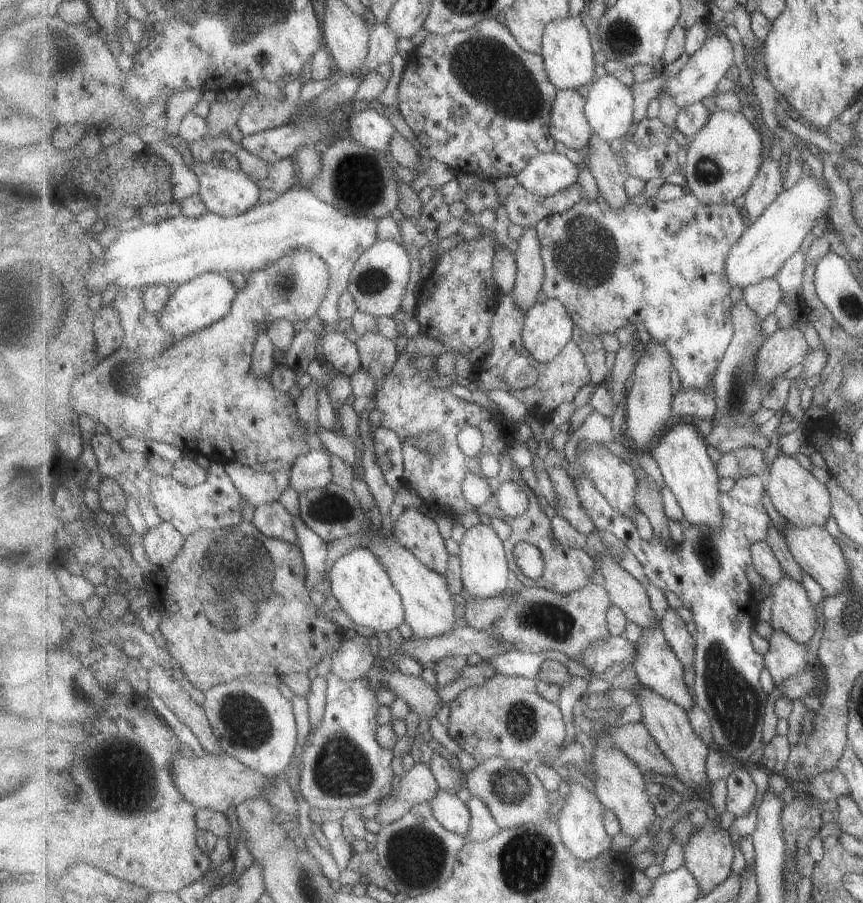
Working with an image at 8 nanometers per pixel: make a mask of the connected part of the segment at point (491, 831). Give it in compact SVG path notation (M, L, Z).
M471 796L466 802L472 814L466 841L483 842L493 838L502 828L496 823L489 810L488 804L482 798Z

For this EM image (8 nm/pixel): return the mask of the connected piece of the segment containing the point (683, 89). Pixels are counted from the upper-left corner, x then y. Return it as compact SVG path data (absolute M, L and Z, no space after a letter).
M723 32L717 36L710 36L703 48L690 56L689 62L683 67L683 70L665 81L664 90L672 96L681 109L685 108L707 96L714 95L721 78L725 77L729 66L733 66L733 62L735 62L735 56L733 56L731 40Z

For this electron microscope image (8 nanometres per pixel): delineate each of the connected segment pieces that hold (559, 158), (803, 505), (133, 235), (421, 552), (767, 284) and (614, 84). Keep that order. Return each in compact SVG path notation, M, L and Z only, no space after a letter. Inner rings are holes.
M551 151L538 154L535 158L532 158L527 168L518 174L517 181L527 190L548 197L576 183L577 178L579 178L580 169L581 166L573 164L573 162L567 158L567 155L564 156L563 154Z
M779 454L767 472L769 482L766 493L779 515L787 519L790 526L809 528L809 526L825 526L832 516L832 498L829 488L820 482L813 472L805 470L795 457Z
M296 186L295 189L280 193L274 202L257 204L255 208L233 217L221 217L208 212L201 218L189 218L182 213L174 218L161 221L155 226L136 222L136 229L131 232L121 232L123 236L115 240L109 248L101 250L100 259L93 265L89 274L89 282L93 282L93 292L103 292L109 286L119 288L137 288L147 285L183 284L203 273L244 272L246 277L250 272L273 264L284 254L295 249L309 249L321 255L332 272L332 285L329 287L325 300L320 306L318 316L325 322L324 328L317 332L318 340L329 333L342 330L344 322L339 316L338 302L340 296L348 290L350 274L361 255L376 244L378 238L379 219L362 217L356 214L345 214L339 207L317 198L309 189Z
M409 507L396 519L393 525L393 532L396 539L410 551L413 551L417 558L420 558L420 561L424 562L431 570L437 571L442 575L447 574L451 556L447 552L445 538L441 536L439 524L435 520L425 516L416 507Z
M778 276L761 280L743 290L743 298L749 310L752 310L759 320L765 320L769 314L774 314L781 304L784 293L781 290Z
M606 74L591 85L584 113L592 132L605 142L613 142L619 136L628 138L631 124L636 123L632 87Z

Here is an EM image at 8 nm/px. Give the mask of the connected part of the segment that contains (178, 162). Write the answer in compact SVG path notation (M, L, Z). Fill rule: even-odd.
M159 141L146 146L150 153L156 153L169 162L172 170L172 184L174 188L174 199L181 204L193 194L200 192L200 180L193 168L185 162L183 154L169 144L168 141Z

